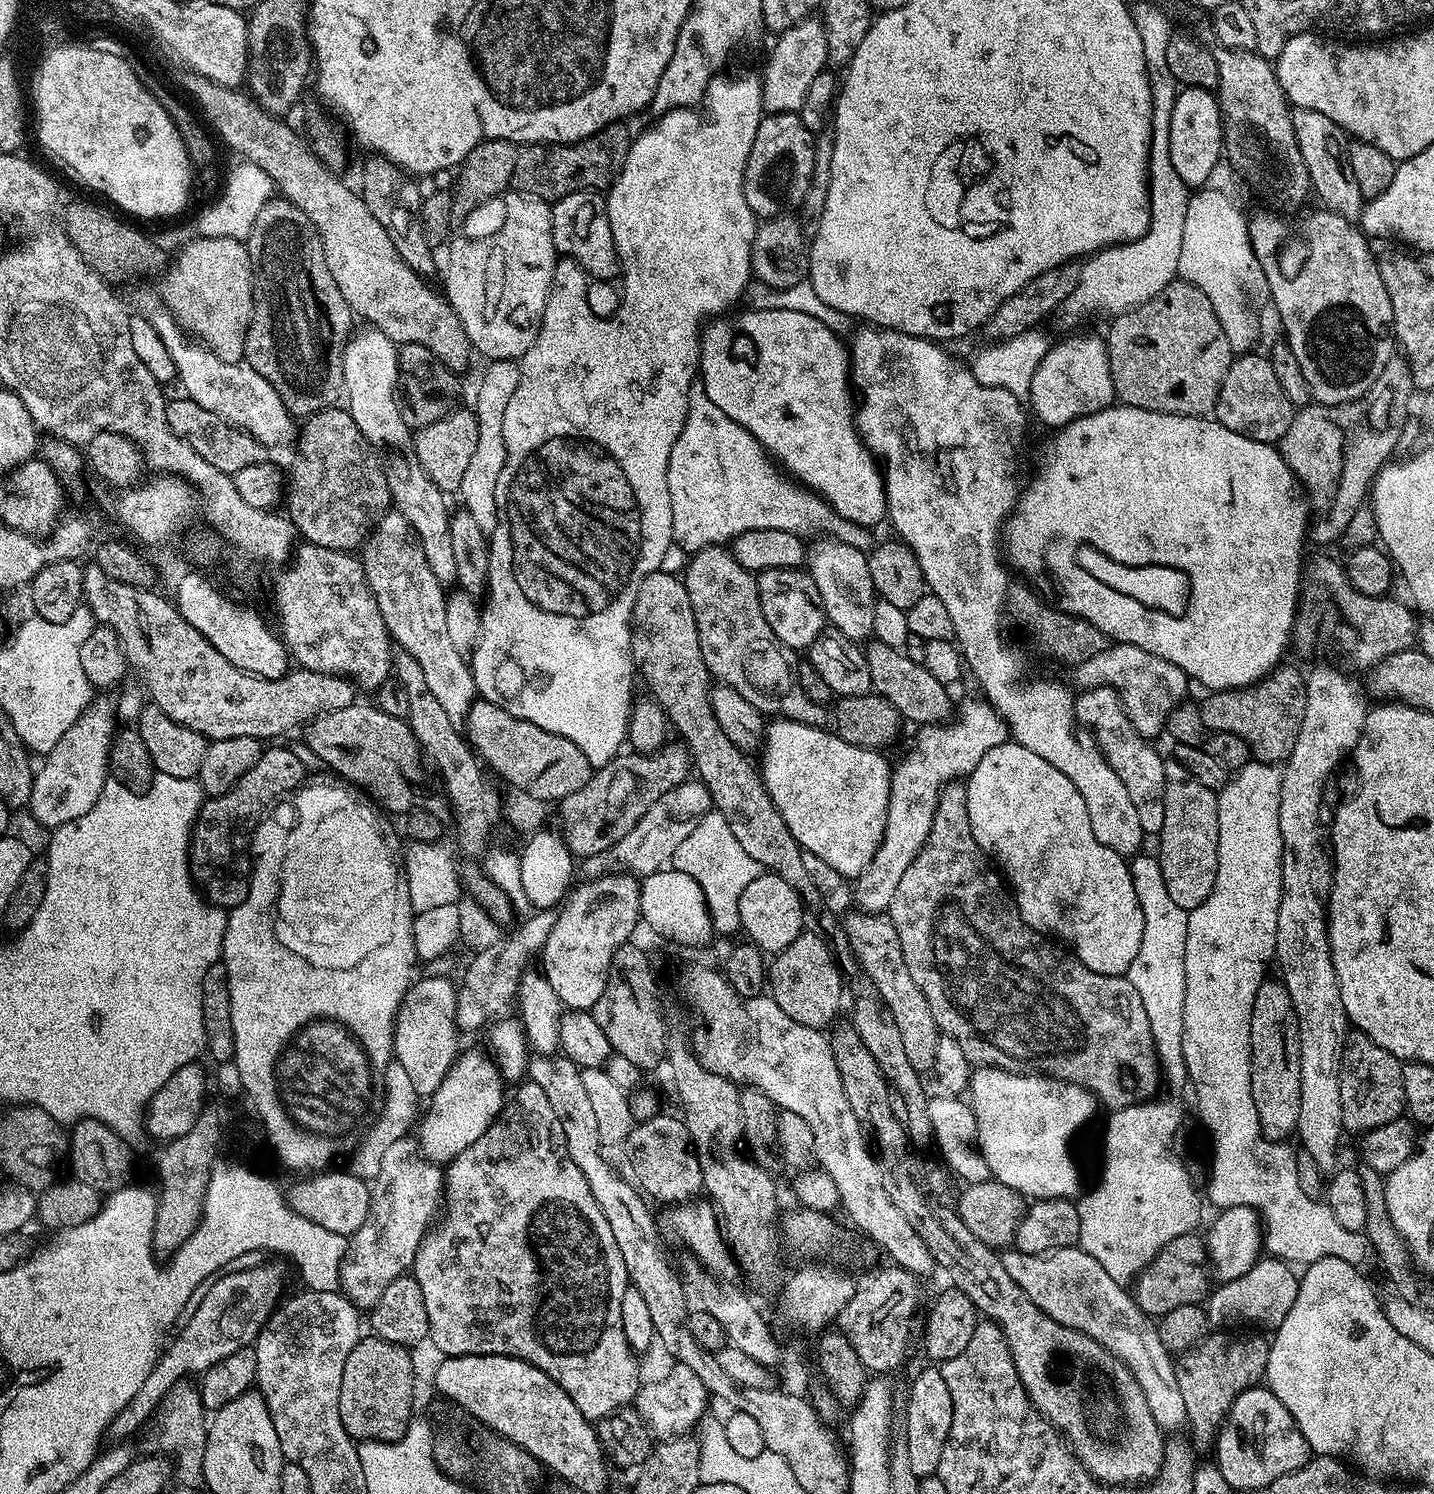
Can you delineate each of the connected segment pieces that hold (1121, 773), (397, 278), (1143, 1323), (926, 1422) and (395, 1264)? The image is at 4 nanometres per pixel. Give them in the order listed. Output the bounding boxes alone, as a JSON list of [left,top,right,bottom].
[[1076,688,1166,837],[184,74,470,370],[1000,1246,1188,1434],[902,1367,953,1478],[339,1135,444,1310]]

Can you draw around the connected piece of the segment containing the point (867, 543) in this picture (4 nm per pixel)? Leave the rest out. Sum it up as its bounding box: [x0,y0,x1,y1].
[666,382,874,554]

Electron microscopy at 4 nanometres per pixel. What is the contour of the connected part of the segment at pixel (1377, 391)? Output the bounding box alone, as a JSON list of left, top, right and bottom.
[1278,358,1413,544]

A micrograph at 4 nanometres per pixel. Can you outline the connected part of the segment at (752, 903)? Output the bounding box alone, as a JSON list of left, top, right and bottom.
[738,874,806,954]

